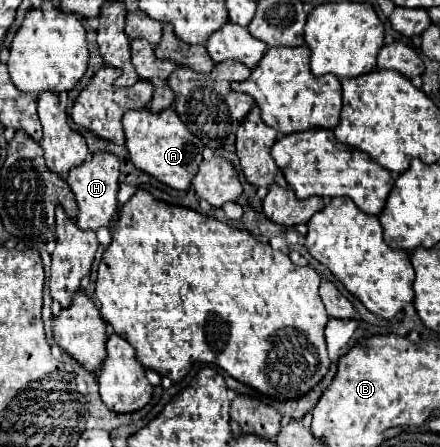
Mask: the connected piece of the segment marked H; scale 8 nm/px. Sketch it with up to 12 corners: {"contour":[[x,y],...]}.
{"contour":[[95,151],[67,173],[79,229],[117,213],[119,157]]}

